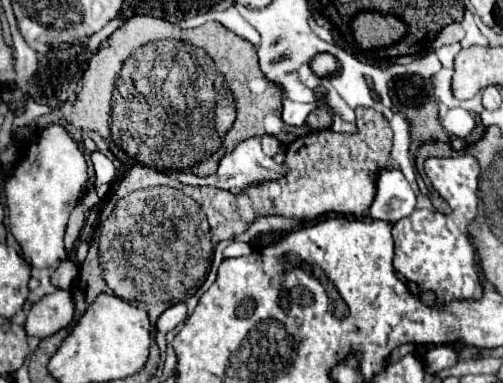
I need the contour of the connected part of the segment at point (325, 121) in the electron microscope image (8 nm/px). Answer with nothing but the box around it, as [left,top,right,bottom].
[309,107,333,131]

